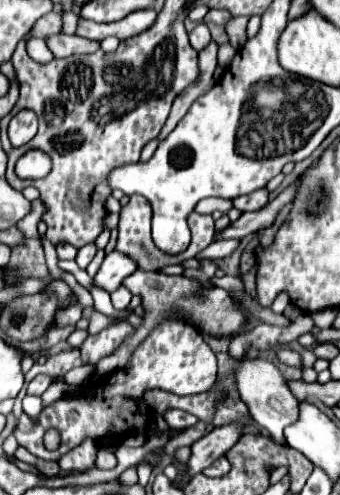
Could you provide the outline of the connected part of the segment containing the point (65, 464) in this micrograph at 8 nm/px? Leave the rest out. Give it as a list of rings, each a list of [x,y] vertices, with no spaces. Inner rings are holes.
[[[86,439],[80,447],[68,451],[66,455],[60,457],[60,469],[62,471],[90,471],[94,469],[98,445],[92,443],[92,439]]]

